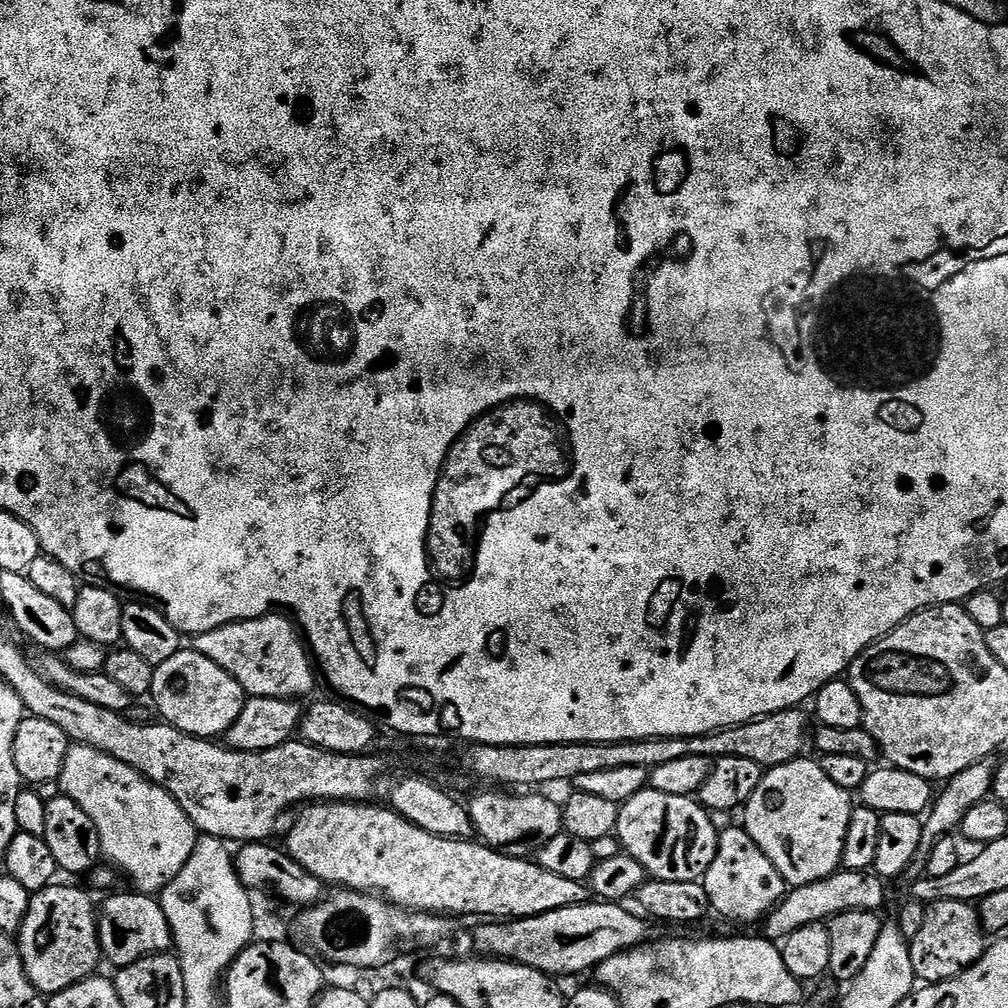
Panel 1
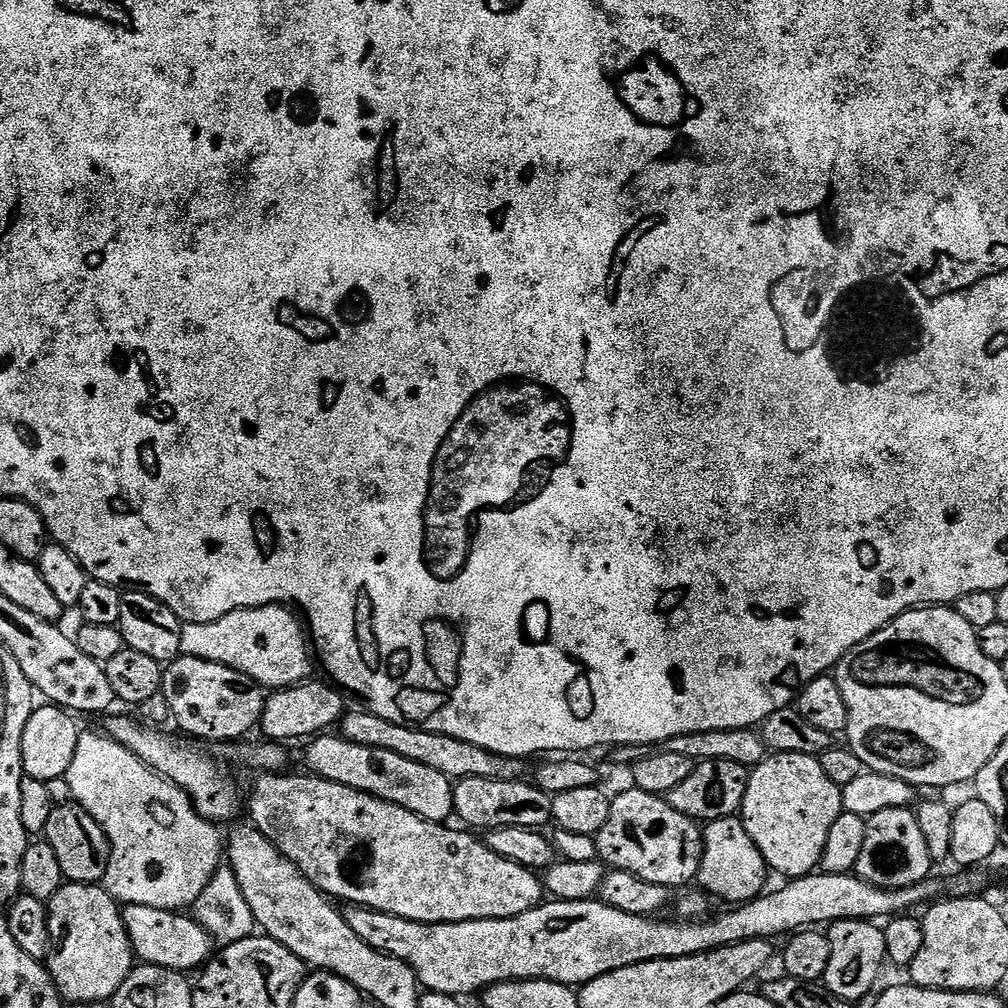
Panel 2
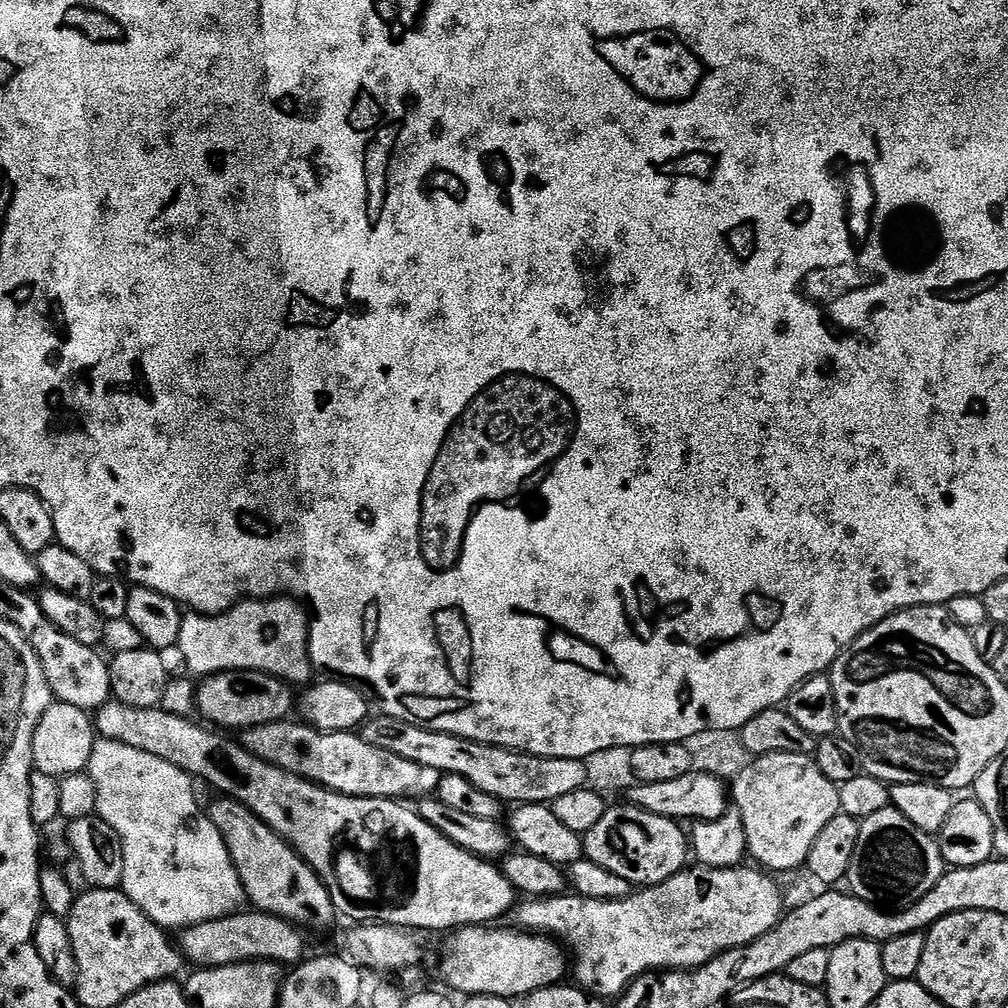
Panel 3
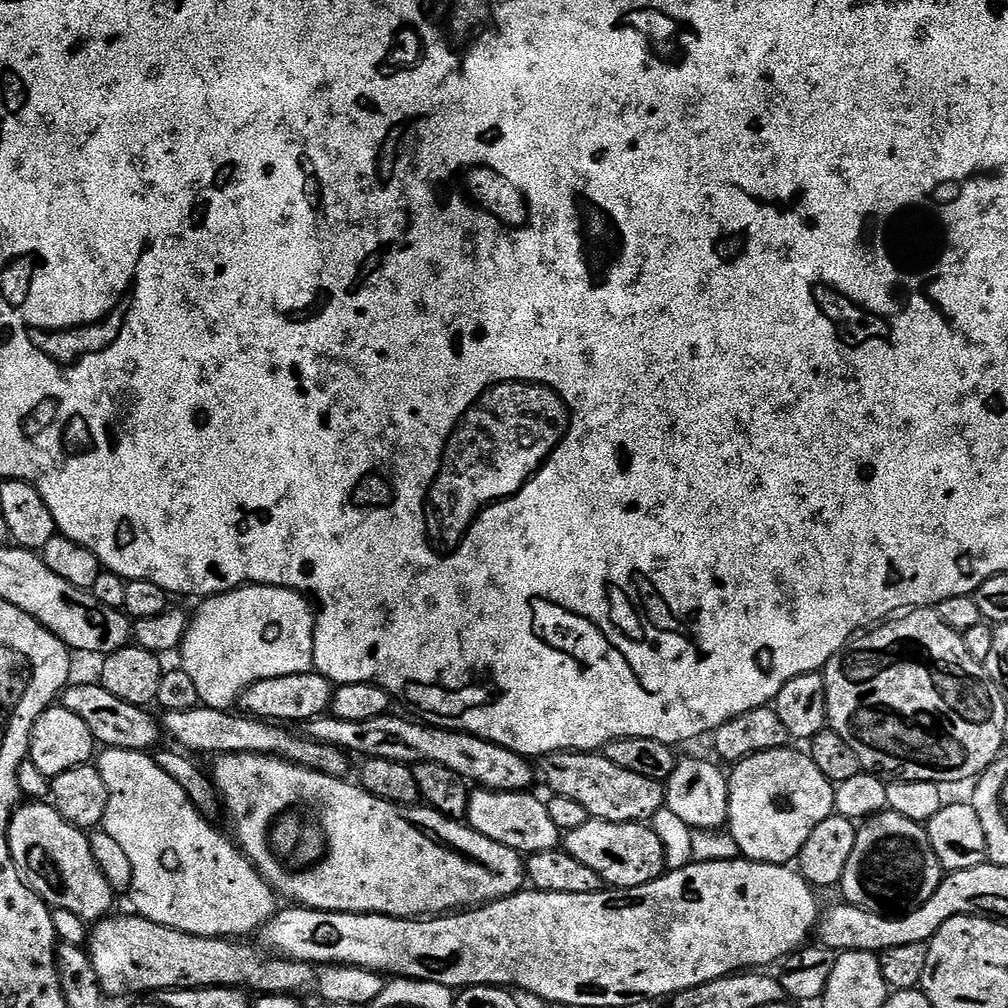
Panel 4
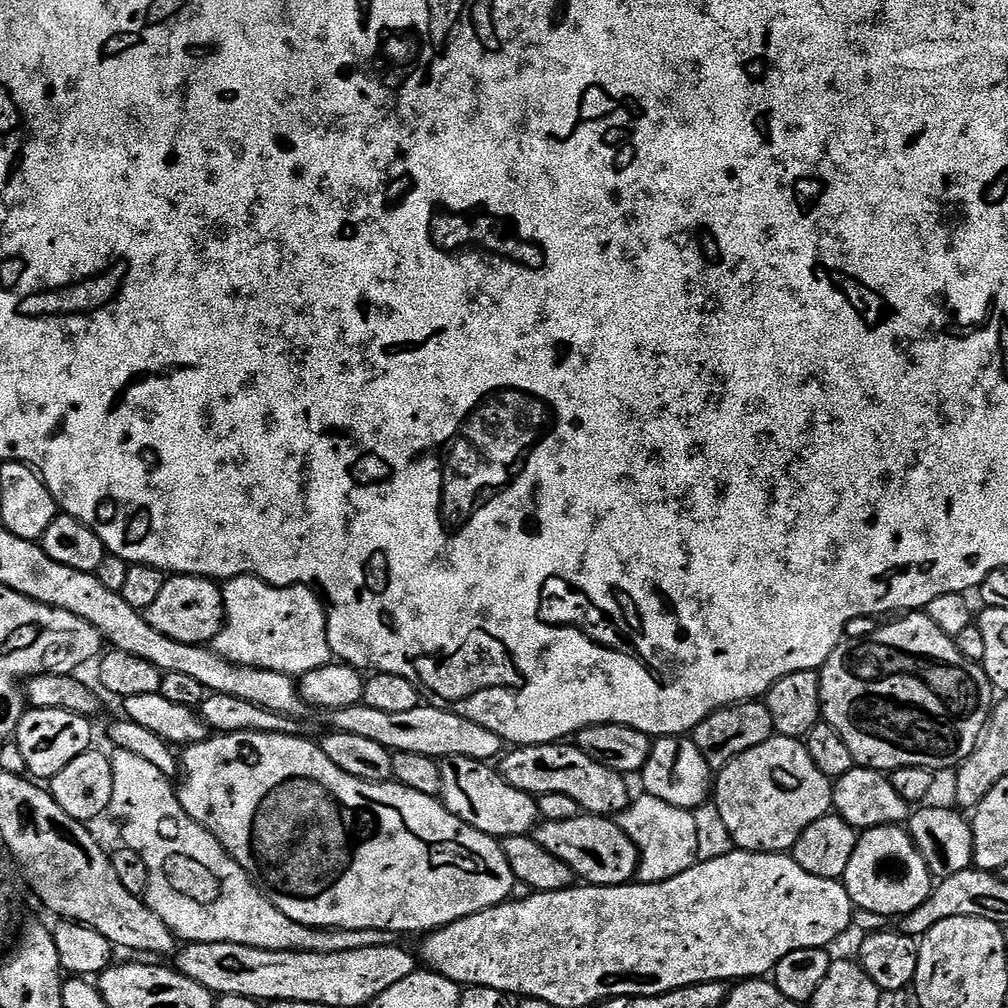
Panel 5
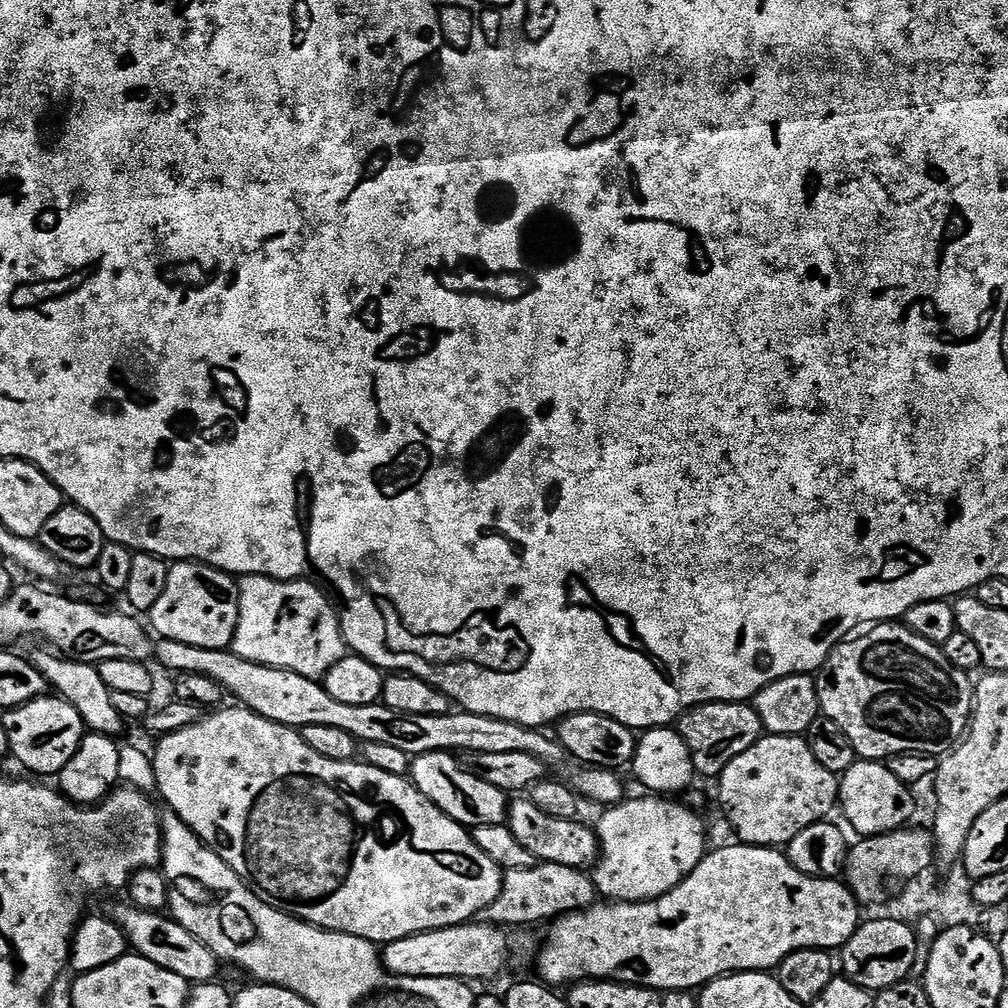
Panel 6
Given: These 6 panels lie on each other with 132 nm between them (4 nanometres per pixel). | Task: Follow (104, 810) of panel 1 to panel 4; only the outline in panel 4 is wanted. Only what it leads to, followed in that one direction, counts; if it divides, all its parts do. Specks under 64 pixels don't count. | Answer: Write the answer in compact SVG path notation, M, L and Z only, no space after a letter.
M104 748L99 753L99 756L98 767L102 774L102 782L106 782L106 794L108 795L106 798L106 814L104 815L102 831L110 834L110 838L116 839L122 846L122 851L130 857L130 866L134 870L130 897L132 896L132 904L136 907L133 909L139 915L144 916L150 922L161 924L174 930L182 930L191 936L218 936L221 938L247 937L244 936L247 932L255 933L274 915L278 910L278 897L269 884L261 878L256 867L249 862L247 856L240 851L239 847L229 837L228 841L208 821L211 819L205 813L192 805L190 798L186 798L186 790L182 790L182 786L178 786L178 782L174 778L170 778L170 774L166 774L166 770L162 770L162 766L158 766L158 762L148 752L135 752L134 750L122 750L121 748Z

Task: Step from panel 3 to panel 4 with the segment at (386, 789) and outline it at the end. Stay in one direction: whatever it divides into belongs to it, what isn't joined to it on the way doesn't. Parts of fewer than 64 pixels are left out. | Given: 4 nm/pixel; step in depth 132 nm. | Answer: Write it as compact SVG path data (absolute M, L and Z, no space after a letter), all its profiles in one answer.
M198 707L194 710L174 710L173 712L164 712L162 716L162 728L165 733L168 732L177 740L179 747L185 753L197 754L201 752L204 756L221 757L229 756L235 752L238 754L258 754L259 756L276 756L279 760L288 760L292 764L297 764L303 768L313 768L316 772L321 772L327 776L347 777L349 757L343 751L334 745L326 745L322 742L309 740L306 735L299 731L291 732L291 727L281 726L276 722L261 720L257 717L247 714L235 716L235 711L225 710L223 708Z

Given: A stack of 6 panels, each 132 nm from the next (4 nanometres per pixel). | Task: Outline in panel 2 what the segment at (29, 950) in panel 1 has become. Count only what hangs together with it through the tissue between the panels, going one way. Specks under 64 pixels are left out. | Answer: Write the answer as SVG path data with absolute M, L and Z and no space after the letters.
M65 883L63 888L47 901L48 935L54 947L46 957L46 967L60 991L61 1001L72 1004L100 1004L111 1001L112 995L126 982L134 967L132 943L126 934L124 914L121 905L116 903L100 884Z

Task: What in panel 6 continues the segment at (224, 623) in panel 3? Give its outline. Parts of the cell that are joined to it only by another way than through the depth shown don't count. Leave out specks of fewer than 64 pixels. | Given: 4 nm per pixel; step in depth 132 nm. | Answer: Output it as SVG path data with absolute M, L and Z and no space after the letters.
M242 576L238 583L240 617L231 651L243 660L323 678L330 666L346 655L337 609L315 583L305 579L272 580L269 576Z

